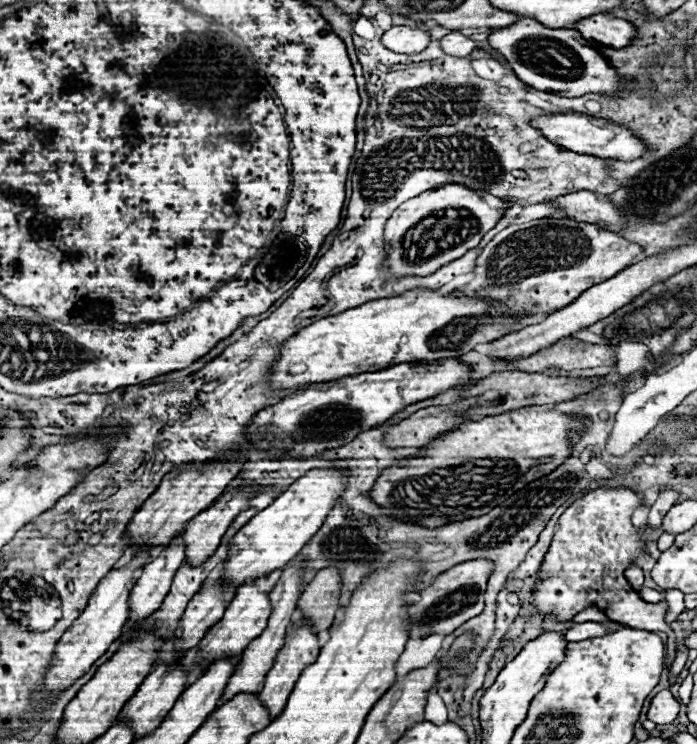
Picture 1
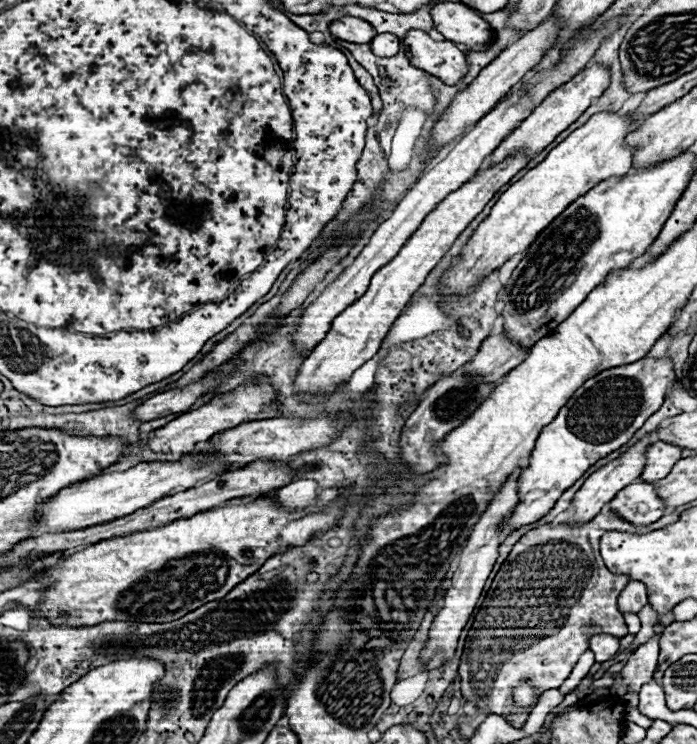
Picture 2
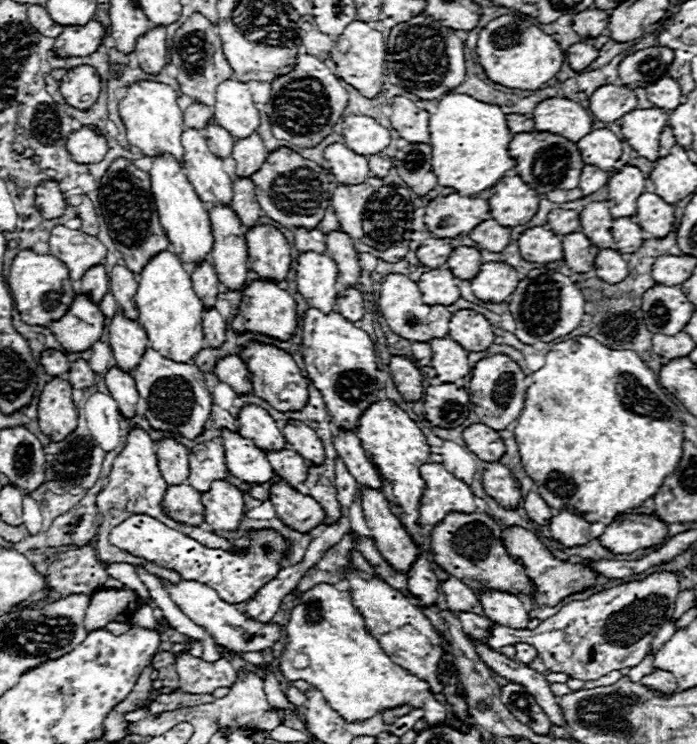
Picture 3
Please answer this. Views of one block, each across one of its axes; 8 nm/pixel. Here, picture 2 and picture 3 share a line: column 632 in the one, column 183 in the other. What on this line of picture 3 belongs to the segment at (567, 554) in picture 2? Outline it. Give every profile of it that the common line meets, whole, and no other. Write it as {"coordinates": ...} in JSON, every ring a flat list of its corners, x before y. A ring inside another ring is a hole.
{"coordinates":[[136,426,130,430,128,438,126,438,126,444,124,444,124,450,120,452,120,456,116,456,114,460,114,466,112,466,112,472,110,472,110,484,98,494,96,498,96,506,98,510,104,514,104,522,102,526,98,528,96,532,96,554,98,554,98,560,110,564,110,562,128,562,128,564,140,564,144,566,148,572,152,572,154,576,158,578,164,578,164,580,170,580,170,582,180,582,180,574,176,574,174,570,166,570,166,568,160,568,156,566,154,562,148,562,140,556,132,556,128,554,126,550,120,550,116,546,112,546,108,542,108,534,114,526,118,526,120,522,124,522,128,516,132,514,140,514,140,512,154,512,154,518,156,520,166,520,166,526,172,526,174,530,180,530,192,538,196,538,198,542,209,548,224,548,224,550,234,550,226,538,214,534,214,532,206,532,206,530,200,530,196,526,184,526,184,524,178,524,174,520,170,520,164,512,162,512,162,506,160,506,160,500,166,492,168,484,164,482,160,470,158,470,158,460,156,460,156,452,154,452,154,440,150,438,150,434]]}

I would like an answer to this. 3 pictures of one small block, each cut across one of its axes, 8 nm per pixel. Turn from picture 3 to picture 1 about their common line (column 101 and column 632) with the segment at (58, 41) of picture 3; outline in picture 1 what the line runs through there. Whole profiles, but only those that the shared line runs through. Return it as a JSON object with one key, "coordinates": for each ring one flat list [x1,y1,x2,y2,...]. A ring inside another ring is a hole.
{"coordinates":[[596,14,584,18,576,24,576,28,586,40,594,40,602,46,614,46,614,48,632,46,632,42,638,38,638,28,634,24,620,18,612,18,608,14]]}

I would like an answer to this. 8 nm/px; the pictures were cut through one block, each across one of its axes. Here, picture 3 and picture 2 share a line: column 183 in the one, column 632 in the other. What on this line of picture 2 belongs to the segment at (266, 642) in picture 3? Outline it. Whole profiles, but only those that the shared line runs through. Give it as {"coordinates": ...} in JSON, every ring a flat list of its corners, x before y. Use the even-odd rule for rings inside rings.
{"coordinates":[[632,580,618,598,618,608,626,610,626,612,634,612,634,614,638,614,646,604,648,604,646,584,638,582,638,580]]}

